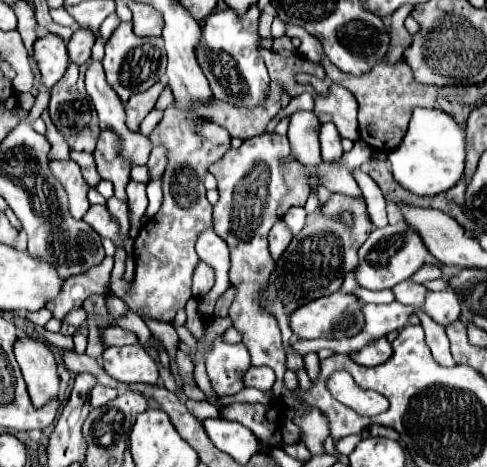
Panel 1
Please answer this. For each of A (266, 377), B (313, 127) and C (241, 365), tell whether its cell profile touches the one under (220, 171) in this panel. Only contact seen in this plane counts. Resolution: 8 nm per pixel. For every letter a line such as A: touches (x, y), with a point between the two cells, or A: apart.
A: touches (271, 369)
B: touches (292, 155)
C: touches (248, 351)

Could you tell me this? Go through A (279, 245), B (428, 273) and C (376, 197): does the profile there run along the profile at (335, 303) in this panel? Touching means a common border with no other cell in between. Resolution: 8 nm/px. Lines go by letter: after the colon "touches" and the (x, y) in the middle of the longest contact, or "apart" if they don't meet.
A: apart
B: apart
C: apart

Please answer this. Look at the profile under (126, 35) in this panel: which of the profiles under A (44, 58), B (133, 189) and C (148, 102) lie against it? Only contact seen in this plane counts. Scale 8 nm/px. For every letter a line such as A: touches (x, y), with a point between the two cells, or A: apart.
A: apart
B: apart
C: touches (143, 90)

